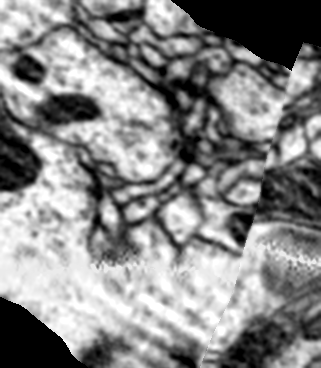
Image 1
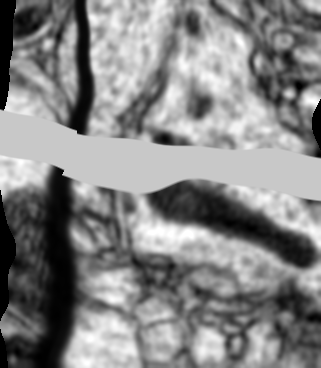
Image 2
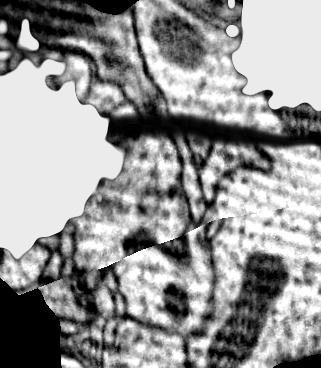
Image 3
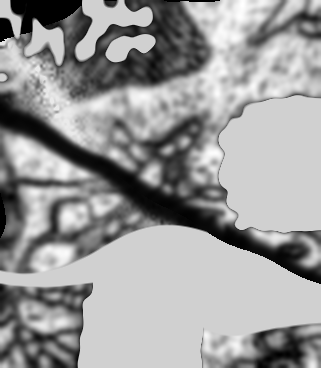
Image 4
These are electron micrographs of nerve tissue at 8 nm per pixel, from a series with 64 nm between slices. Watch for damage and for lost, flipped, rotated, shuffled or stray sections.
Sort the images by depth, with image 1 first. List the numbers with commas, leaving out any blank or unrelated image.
1, 3, 4, 2

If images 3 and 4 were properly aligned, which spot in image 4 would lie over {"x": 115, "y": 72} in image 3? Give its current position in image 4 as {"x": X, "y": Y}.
{"x": 57, "y": 215}

